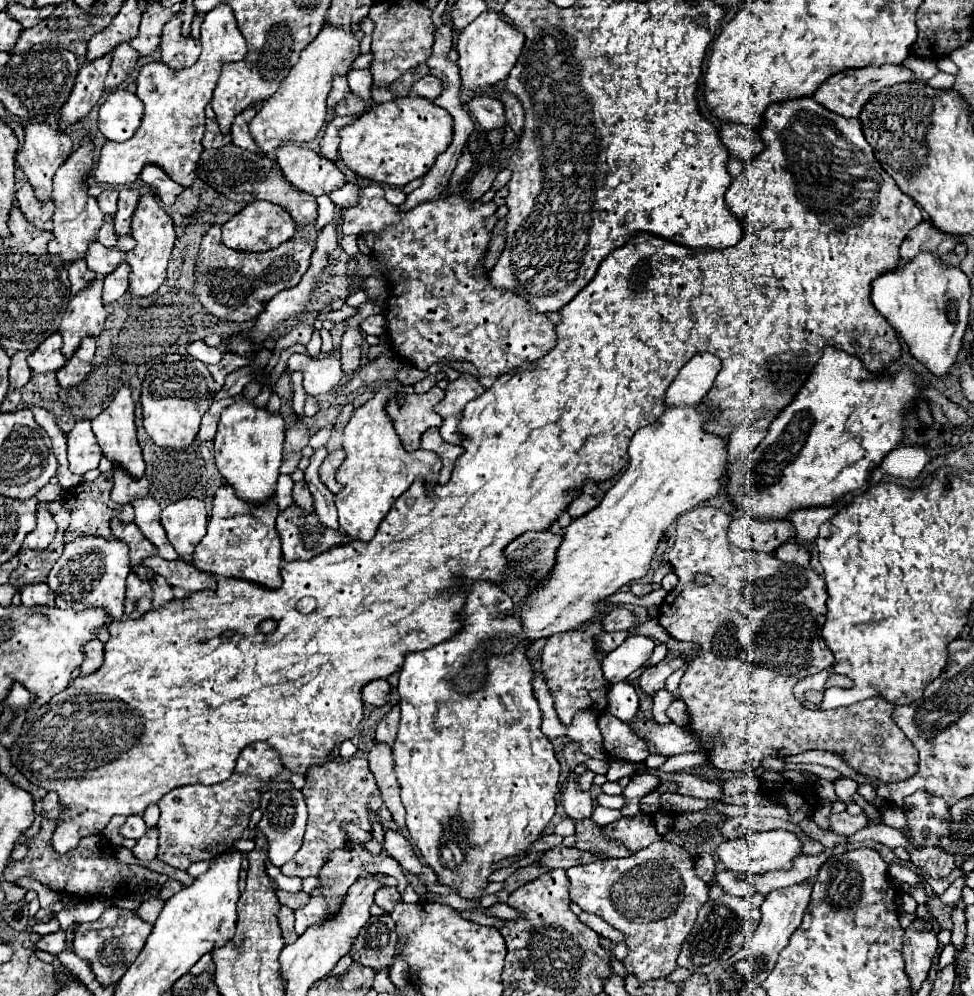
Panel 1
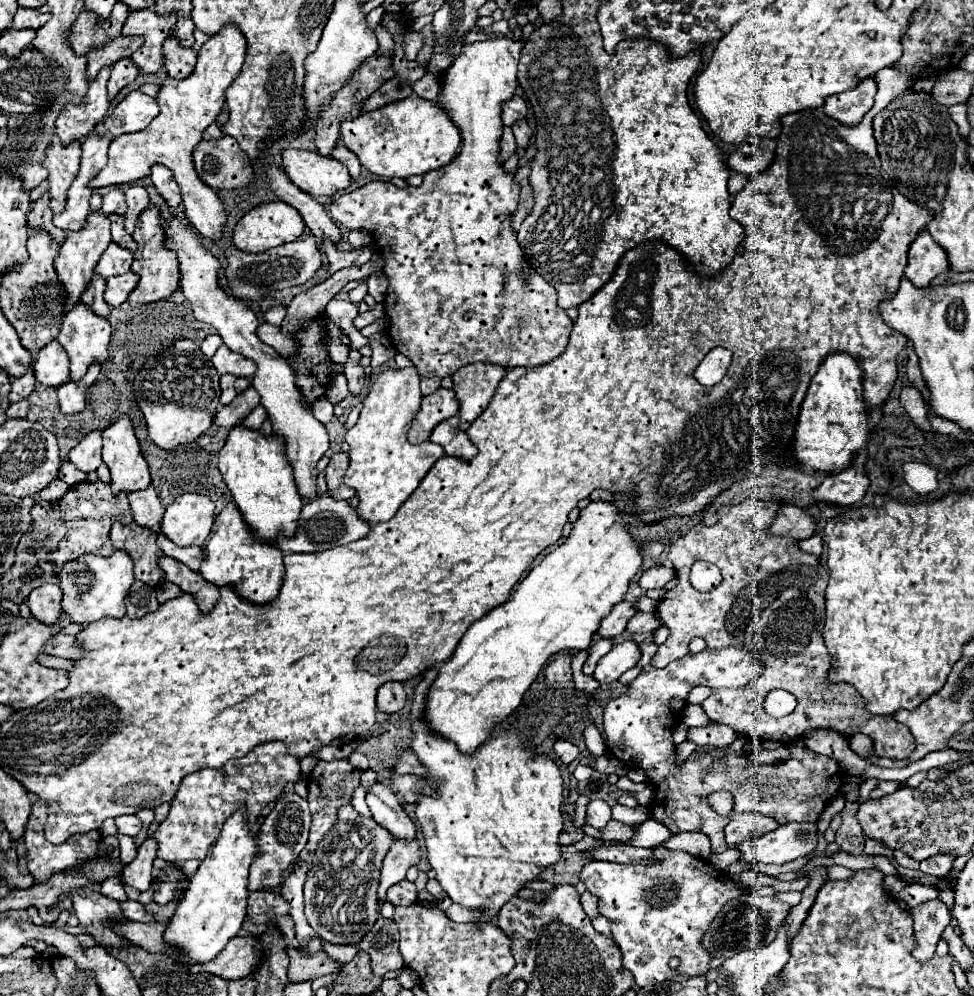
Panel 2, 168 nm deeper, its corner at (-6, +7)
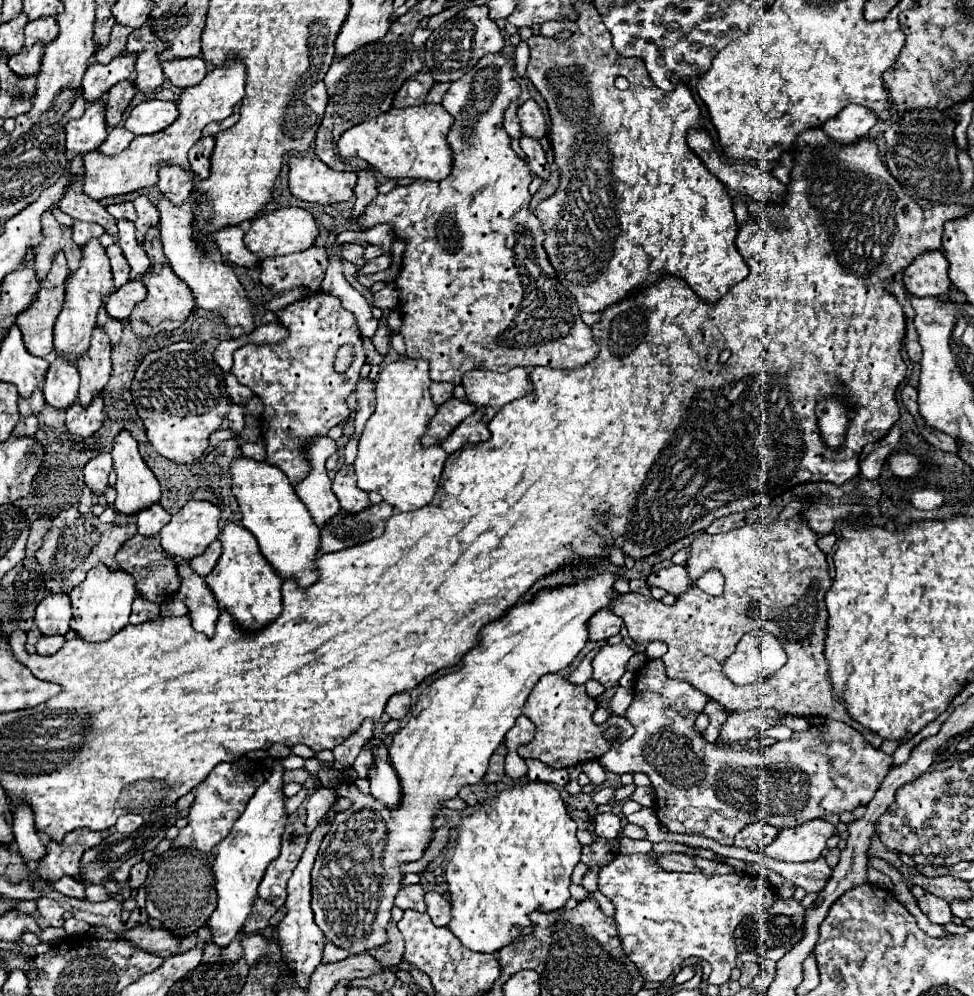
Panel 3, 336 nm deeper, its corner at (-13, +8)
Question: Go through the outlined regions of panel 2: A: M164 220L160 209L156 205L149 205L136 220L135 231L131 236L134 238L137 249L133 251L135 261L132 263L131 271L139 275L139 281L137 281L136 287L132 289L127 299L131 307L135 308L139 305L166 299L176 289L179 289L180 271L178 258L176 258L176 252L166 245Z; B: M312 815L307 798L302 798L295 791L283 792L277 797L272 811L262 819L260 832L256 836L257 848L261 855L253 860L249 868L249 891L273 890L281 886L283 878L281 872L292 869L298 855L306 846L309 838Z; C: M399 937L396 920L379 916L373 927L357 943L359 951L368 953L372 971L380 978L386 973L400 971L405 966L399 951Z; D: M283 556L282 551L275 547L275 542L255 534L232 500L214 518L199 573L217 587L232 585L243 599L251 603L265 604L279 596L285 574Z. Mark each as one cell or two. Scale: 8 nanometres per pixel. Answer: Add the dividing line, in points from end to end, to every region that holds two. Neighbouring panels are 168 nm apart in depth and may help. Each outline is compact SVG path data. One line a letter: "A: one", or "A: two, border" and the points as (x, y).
A: one
B: one
C: one
D: one

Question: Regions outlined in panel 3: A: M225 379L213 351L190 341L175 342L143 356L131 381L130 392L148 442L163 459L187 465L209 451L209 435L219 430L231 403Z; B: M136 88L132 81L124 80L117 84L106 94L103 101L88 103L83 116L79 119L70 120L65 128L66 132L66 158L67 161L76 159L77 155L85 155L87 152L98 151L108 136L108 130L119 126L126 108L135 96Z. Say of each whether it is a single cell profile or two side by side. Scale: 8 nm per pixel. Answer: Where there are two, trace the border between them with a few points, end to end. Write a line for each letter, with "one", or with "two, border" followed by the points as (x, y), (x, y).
A: one
B: two, border (103, 100), (103, 122), (108, 129)

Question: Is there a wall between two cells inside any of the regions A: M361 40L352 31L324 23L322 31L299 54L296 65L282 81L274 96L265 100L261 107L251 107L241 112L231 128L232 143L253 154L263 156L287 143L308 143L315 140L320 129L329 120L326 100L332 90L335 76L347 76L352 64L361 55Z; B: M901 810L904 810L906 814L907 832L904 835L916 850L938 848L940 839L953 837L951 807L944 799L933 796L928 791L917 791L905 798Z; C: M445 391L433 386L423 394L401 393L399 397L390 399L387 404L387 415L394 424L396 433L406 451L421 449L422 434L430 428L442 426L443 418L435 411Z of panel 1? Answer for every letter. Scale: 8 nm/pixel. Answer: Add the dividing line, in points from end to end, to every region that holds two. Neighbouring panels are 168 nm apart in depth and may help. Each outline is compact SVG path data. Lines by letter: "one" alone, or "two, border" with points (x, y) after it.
A: two, border (258, 108), (255, 115), (249, 121), (248, 131), (257, 148), (263, 154)
B: one
C: one

